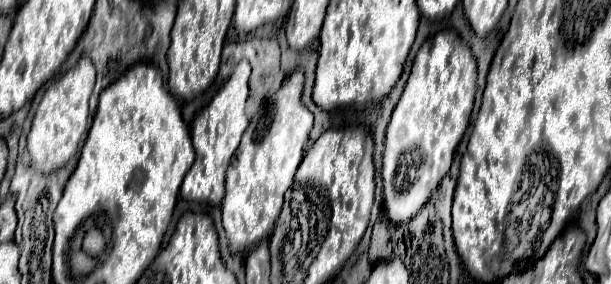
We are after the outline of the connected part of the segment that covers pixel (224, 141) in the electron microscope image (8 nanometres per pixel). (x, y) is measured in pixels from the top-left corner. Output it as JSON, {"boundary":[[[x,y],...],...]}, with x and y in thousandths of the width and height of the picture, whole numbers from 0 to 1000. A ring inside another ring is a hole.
{"boundary":[[[403,211],[390,218],[370,296],[360,310],[360,324],[327,387],[314,430],[314,507],[321,528],[321,563],[308,613],[301,620],[301,641],[295,655],[295,690],[311,711],[340,711],[357,725],[367,690],[367,613],[373,592],[373,570],[390,521],[390,500],[406,444],[406,408],[399,387],[403,345],[406,345],[406,282],[409,282],[409,225]]]}

